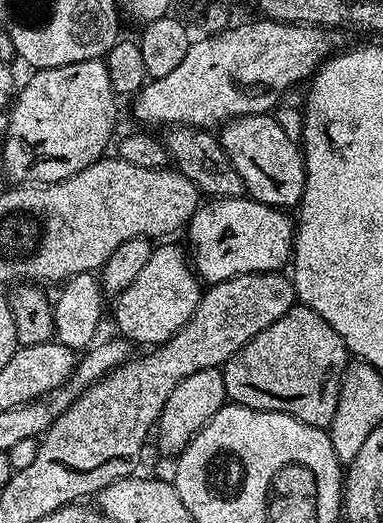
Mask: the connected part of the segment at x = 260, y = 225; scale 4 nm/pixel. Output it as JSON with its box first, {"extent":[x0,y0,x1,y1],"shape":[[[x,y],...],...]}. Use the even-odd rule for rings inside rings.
{"extent":[188,195,295,285],"shape":[[[246,195],[207,200],[199,204],[188,222],[193,268],[199,278],[210,285],[245,273],[277,273],[285,270],[294,251],[295,228],[289,212]]]}

